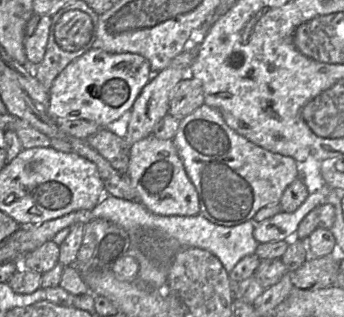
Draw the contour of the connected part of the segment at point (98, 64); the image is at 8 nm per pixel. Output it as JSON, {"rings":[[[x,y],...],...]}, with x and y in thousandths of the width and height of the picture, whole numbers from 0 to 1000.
{"rings":[[[270,148],[224,186],[203,196],[163,243],[142,281],[137,356],[157,375],[244,375],[308,404],[326,385],[369,366],[416,278],[439,252],[448,230],[436,196],[395,167],[323,167]]]}

